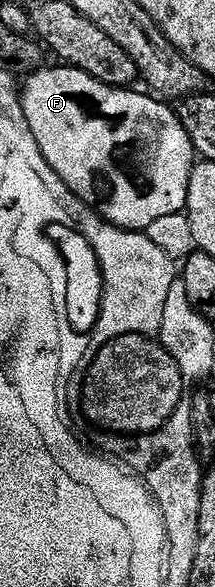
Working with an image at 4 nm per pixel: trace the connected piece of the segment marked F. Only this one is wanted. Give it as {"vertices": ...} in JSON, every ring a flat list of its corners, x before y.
{"vertices":[[46,65,44,68,34,70,24,79,23,89,21,90,21,103,23,104,23,112,27,116,27,124,31,124,35,144,39,144,39,152,43,152,43,160,47,160,47,164,55,172,55,175,63,180,63,184,69,186,69,190,77,199,93,207,106,222,110,222,112,226,117,226,120,230,145,232,148,231,149,226,155,220,159,220,163,216,182,213,187,204,187,188,189,187,189,177,195,165,195,151,191,140,187,136,187,128,181,123,180,113,174,107,172,110,169,107,172,105,168,101,162,100,152,93,144,92,145,94,140,94,137,88,108,86,99,80,95,80,87,72,77,69,76,66,56,65,49,67]]}

